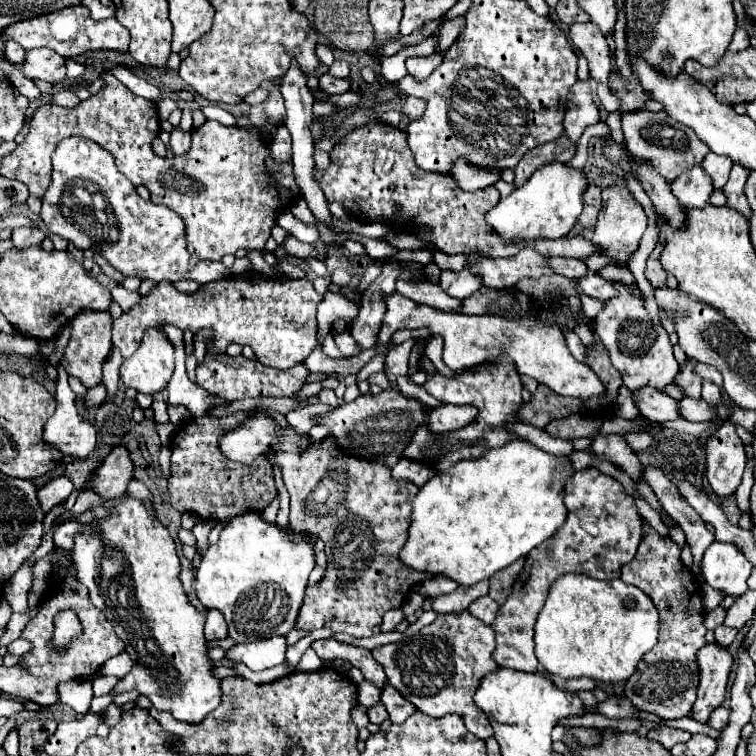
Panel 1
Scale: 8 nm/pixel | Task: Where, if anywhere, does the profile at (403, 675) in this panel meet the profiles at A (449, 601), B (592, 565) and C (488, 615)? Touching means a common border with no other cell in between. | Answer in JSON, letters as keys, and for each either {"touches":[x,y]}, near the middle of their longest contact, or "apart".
{"A":{"touches":[453,612]},"B":{"touches":[494,647]},"C":{"touches":[478,618]}}

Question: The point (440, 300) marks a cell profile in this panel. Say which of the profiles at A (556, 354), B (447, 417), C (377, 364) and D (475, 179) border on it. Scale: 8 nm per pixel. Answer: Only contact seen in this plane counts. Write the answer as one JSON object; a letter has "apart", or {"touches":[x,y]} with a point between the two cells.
{"A":{"touches":[425,304]},"B":"apart","C":"apart","D":"apart"}

